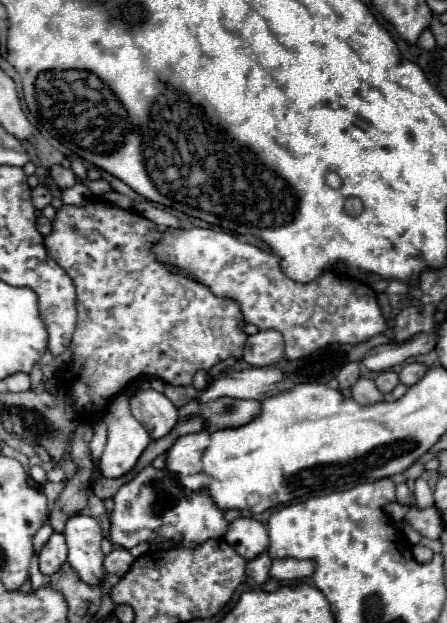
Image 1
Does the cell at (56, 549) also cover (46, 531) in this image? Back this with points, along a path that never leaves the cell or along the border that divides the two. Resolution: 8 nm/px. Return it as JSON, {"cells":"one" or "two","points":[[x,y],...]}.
{"cells":"two","points":[[38,554],[41,553],[41,550],[45,547],[45,544],[49,541],[49,538],[54,534],[54,531]]}

